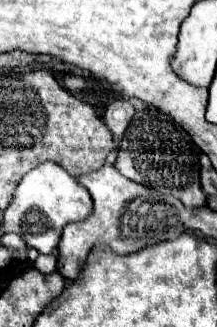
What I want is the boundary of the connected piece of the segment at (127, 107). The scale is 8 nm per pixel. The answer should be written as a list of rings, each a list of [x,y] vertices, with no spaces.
[[[113,100],[107,106],[103,122],[109,128],[109,132],[113,134],[113,138],[121,138],[123,136],[123,132],[127,128],[127,124],[131,122],[133,114],[135,114],[135,108],[127,100]]]

